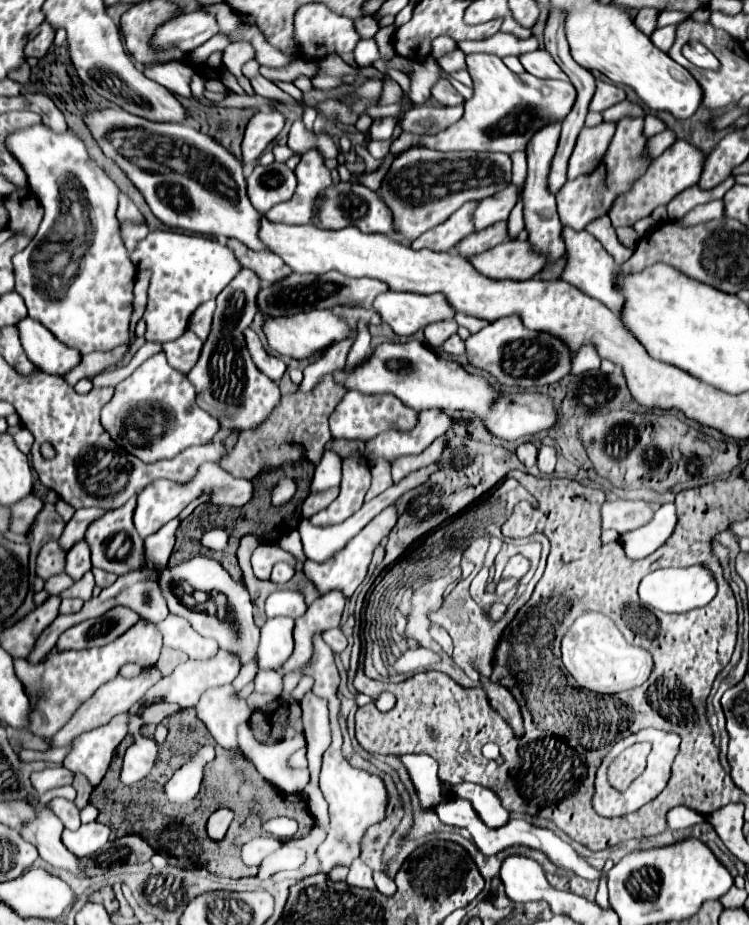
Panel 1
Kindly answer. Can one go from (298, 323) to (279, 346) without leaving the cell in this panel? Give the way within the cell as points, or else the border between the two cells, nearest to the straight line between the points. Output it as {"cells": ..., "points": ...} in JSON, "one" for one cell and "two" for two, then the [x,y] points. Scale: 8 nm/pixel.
{"cells":"one","points":[[284,332]]}

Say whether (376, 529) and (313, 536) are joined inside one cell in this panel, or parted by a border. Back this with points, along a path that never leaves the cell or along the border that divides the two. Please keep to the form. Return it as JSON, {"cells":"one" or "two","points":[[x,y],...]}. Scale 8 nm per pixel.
{"cells":"two","points":[[308,559],[319,562],[329,559],[340,549],[343,549],[348,544],[348,541],[362,531],[374,517],[377,517],[386,507],[395,504]]}

